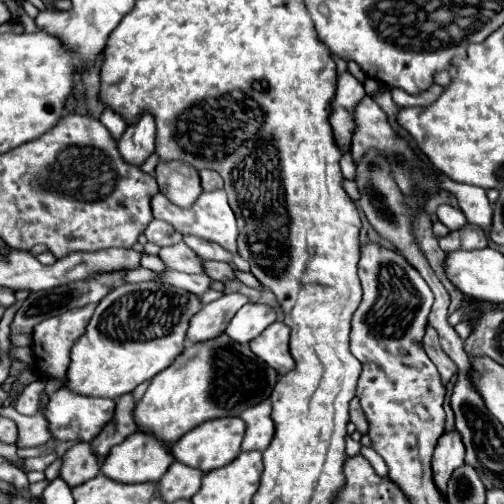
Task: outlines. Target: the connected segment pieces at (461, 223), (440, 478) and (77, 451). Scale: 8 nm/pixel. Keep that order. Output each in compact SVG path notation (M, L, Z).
M440 204L436 214L438 214L438 220L442 224L446 224L450 230L460 230L460 228L464 228L468 224L464 212L460 208L452 208L448 204Z
M444 432L440 436L438 446L434 450L432 458L432 478L436 488L446 496L446 484L456 468L464 464L464 444L460 440L460 434L454 432Z
M88 442L74 444L62 458L60 478L70 486L76 488L88 480L92 480L100 472L100 460L92 452Z

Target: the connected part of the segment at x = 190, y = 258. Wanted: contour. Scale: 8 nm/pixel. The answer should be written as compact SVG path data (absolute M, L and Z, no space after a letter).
M184 242L161 248L158 256L170 270L188 272L188 274L200 274L202 272L200 258Z

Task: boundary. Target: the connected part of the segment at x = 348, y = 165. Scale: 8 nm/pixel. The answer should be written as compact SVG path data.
M342 152L342 158L340 158L340 168L342 168L342 174L344 174L348 180L354 180L356 166L354 166L354 160L352 160L352 154L350 154L350 152Z

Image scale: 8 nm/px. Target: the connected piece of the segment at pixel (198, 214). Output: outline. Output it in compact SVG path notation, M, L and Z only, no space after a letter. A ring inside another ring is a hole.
M220 190L220 192L202 192L200 198L196 200L196 204L194 204L192 208L188 208L188 210L176 208L174 204L170 204L164 194L156 194L156 196L152 198L150 206L152 206L154 218L172 224L180 234L200 236L200 238L204 238L204 240L208 240L208 242L216 242L216 244L220 244L222 248L226 248L228 252L236 254L238 228L236 228L236 218L234 218L232 208L228 206L226 192L224 192L224 190Z

